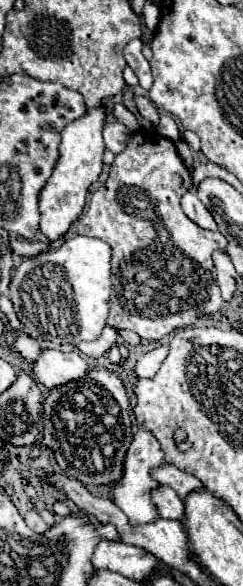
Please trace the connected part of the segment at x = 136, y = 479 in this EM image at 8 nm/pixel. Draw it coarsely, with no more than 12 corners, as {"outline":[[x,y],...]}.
{"outline":[[137,429],[121,479],[105,487],[131,525],[159,519],[153,471],[169,463],[149,429]]}

